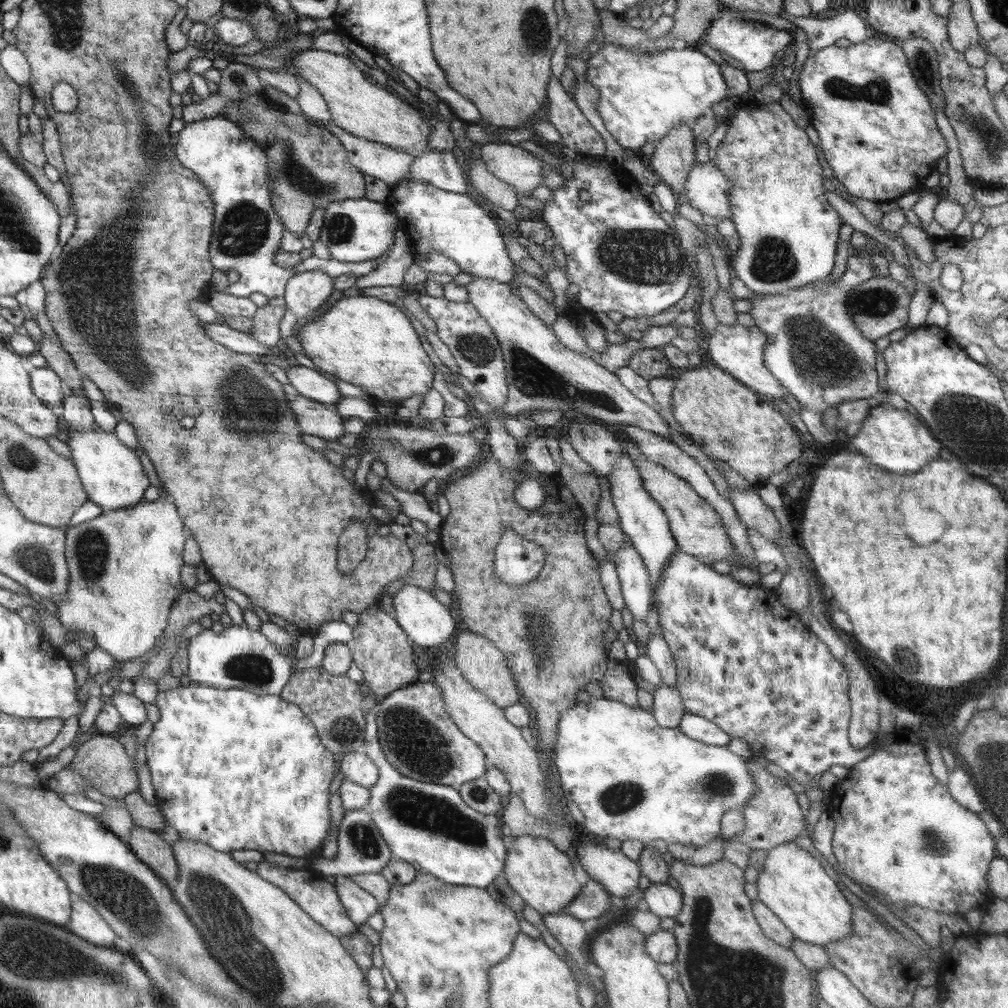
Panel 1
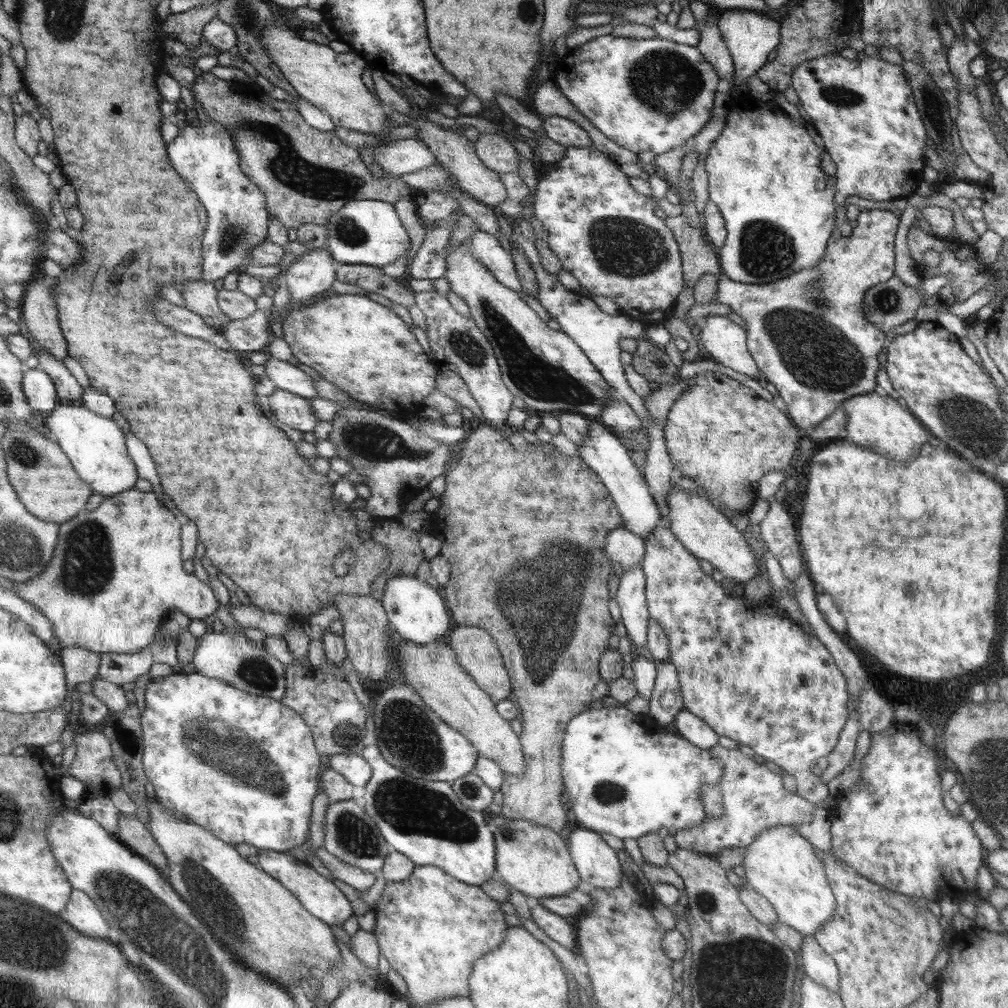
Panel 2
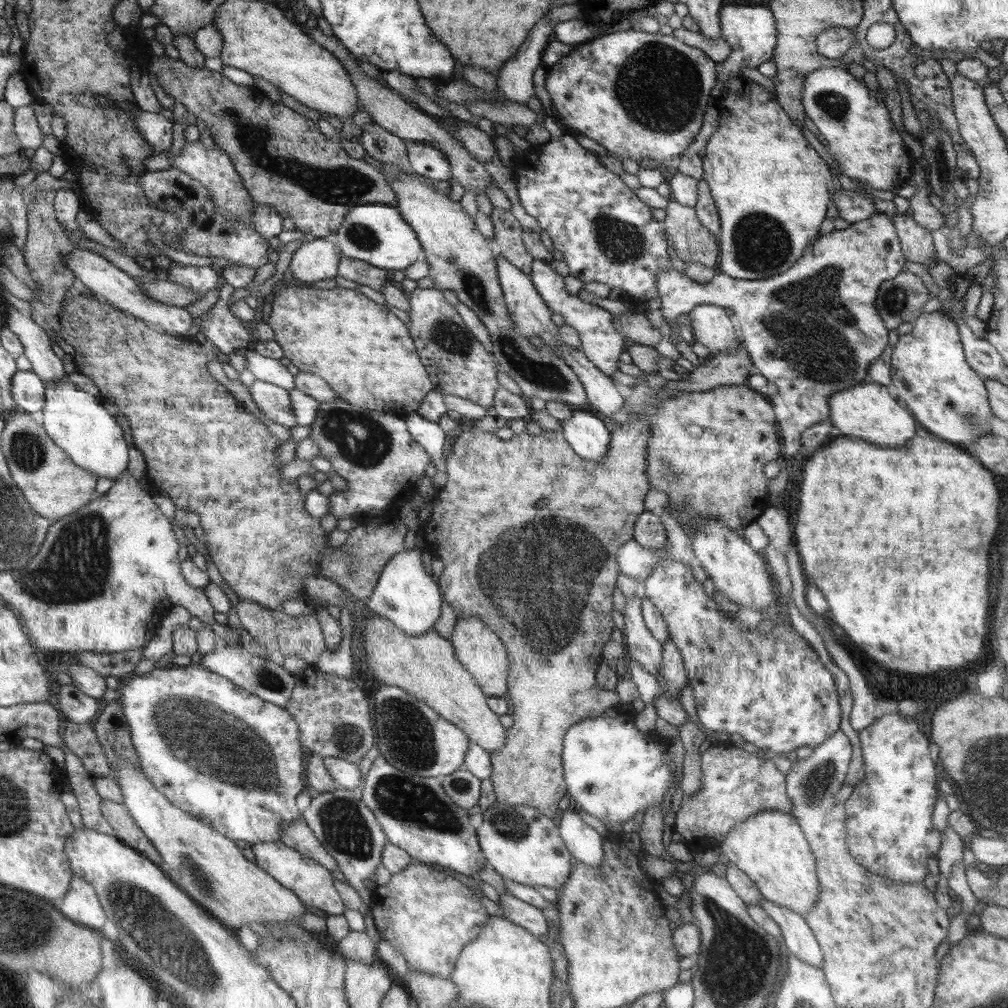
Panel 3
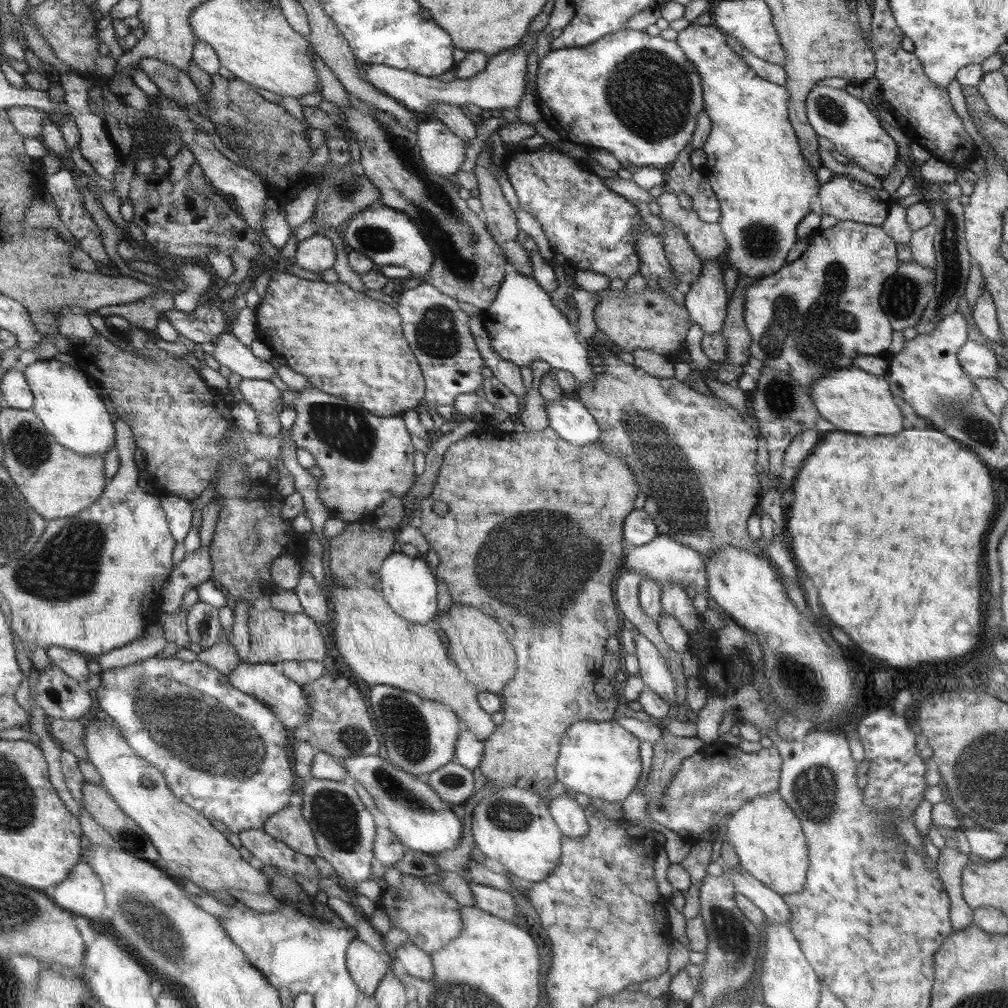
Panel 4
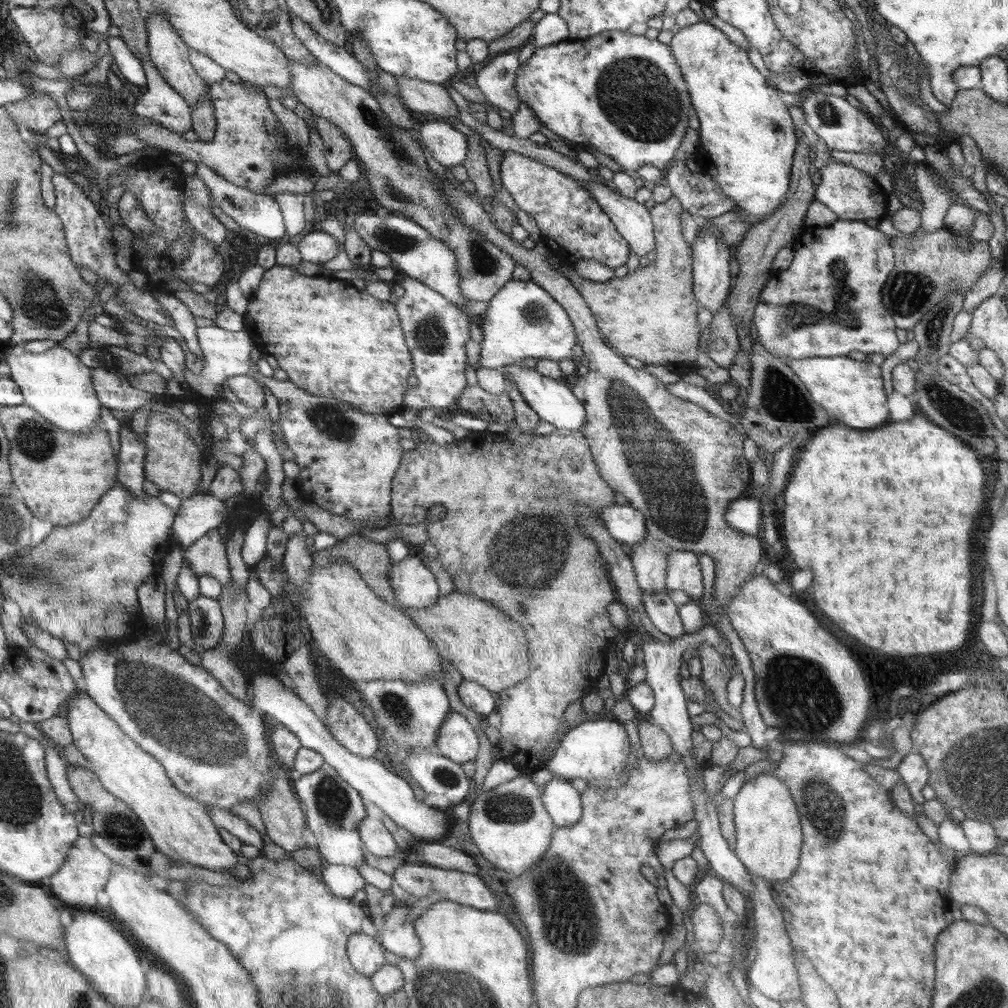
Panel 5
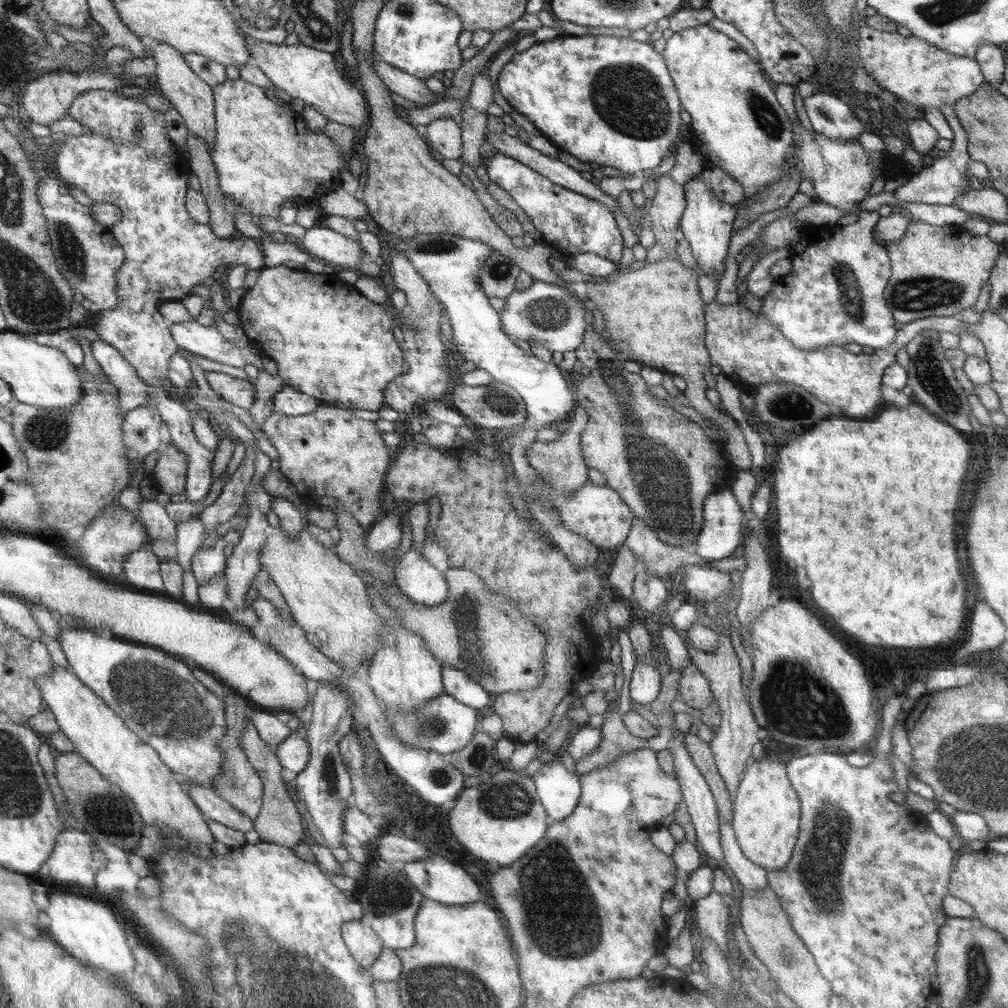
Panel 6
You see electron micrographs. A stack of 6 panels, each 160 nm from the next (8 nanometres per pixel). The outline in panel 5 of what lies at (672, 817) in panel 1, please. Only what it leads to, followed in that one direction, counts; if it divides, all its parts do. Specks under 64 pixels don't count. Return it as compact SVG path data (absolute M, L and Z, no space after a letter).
M614 720L584 721L572 727L559 742L553 756L547 761L548 767L556 776L572 781L573 778L583 778L584 780L610 779L613 784L617 783L616 778L626 773L627 756L632 752L628 733L624 729L624 724Z

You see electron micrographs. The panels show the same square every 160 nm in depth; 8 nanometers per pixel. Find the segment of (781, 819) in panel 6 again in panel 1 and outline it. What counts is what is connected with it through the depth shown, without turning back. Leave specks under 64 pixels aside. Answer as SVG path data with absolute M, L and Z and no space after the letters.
M792 841L779 844L778 848L768 851L764 862L764 868L759 869L755 882L758 898L788 927L796 939L825 948L825 944L845 939L850 934L853 906L842 895L837 883L826 873L822 864L810 852L802 849L800 843Z

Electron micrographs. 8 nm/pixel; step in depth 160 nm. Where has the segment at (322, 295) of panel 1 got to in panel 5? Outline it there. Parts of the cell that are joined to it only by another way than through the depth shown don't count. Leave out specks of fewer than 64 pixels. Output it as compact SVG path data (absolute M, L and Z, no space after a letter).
M314 231L306 234L297 244L302 260L313 263L332 260L340 252L340 244L334 236L324 231Z

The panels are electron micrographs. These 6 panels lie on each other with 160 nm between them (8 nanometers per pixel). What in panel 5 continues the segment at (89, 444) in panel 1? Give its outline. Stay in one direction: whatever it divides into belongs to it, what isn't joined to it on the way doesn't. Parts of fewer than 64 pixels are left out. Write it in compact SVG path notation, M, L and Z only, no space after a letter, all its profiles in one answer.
M61 343L41 353L32 353L26 347L2 345L1 360L10 366L10 376L23 393L23 403L58 428L81 435L100 424L102 413L92 388L90 367Z

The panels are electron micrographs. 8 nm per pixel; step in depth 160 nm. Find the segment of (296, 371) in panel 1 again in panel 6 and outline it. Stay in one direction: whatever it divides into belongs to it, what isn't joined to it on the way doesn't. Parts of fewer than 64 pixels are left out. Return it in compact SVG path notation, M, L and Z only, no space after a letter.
M192 320L182 324L170 323L170 329L179 347L186 351L233 367L243 368L246 364L253 364L259 372L265 370L262 357L250 352L250 346L234 346L214 326L202 326Z

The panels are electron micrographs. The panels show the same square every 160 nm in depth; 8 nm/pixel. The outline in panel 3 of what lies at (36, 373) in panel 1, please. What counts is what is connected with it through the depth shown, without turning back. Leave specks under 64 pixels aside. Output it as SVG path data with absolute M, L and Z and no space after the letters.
M19 370L13 380L12 395L14 395L17 408L24 413L43 410L46 404L46 382L34 372Z

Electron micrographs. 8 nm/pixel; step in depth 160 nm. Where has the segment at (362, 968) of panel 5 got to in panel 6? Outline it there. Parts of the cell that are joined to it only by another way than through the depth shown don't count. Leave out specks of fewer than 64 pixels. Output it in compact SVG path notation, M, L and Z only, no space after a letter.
M351 920L344 924L342 935L351 955L364 968L370 968L382 954L382 938L371 925L362 920Z

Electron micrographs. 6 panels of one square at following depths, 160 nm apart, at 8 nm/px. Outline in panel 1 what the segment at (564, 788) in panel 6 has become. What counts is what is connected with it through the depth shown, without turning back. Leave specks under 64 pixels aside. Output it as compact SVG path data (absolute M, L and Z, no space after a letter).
M590 838L578 840L576 855L578 864L588 876L599 882L608 894L616 898L632 895L638 888L641 867L622 851L613 851L596 844Z

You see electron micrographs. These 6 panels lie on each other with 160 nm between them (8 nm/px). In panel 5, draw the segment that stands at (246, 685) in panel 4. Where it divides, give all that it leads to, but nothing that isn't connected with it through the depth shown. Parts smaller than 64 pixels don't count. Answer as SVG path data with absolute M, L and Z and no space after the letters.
M255 673L248 679L249 697L254 709L264 712L270 719L276 719L299 739L302 746L315 750L324 757L326 763L331 764L349 785L352 785L365 800L374 802L381 808L400 828L406 828L410 834L414 834L420 840L436 840L446 834L448 830L448 818L444 812L434 810L422 802L416 800L414 790L410 784L396 776L394 770L386 770L378 762L378 757L358 758L344 745L335 739L331 731L326 728L320 718L312 712L306 701L302 699L292 688L286 688L278 677L270 673Z

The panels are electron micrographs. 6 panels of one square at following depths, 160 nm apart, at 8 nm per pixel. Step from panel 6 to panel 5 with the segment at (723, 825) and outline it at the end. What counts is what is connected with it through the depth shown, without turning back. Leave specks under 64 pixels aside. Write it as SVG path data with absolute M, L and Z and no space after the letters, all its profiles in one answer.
M749 873L749 876L751 876L751 882L753 882L753 889L749 897L753 904L752 918L755 920L753 924L756 931L754 940L756 940L758 950L757 957L749 966L749 972L746 972L746 980L749 985L753 985L764 996L778 1003L799 1000L801 986L796 967L793 965L794 946L786 930L782 909L774 900L770 882L752 873Z

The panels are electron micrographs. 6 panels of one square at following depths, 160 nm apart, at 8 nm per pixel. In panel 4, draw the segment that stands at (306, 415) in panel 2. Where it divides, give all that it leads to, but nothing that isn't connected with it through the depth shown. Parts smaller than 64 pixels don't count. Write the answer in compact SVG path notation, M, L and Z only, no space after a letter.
M244 378L238 384L238 390L256 412L277 416L283 408L283 393L269 380Z

